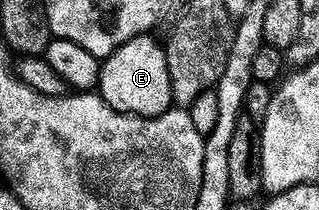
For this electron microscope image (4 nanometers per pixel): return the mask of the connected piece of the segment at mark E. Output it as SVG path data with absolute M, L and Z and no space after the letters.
M151 34L134 36L102 57L97 95L113 110L128 112L130 116L160 116L172 107L167 54L164 45L154 38Z

